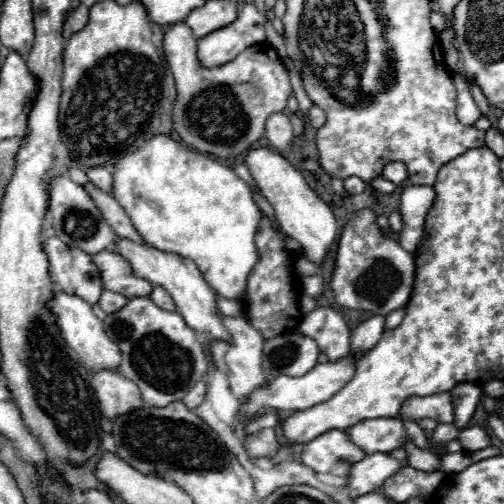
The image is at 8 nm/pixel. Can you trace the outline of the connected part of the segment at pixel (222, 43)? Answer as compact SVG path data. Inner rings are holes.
M244 4L236 22L198 40L198 62L204 68L216 68L234 60L248 46L266 40L264 14L254 4Z

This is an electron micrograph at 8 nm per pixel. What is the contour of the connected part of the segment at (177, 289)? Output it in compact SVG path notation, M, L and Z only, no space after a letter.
M122 238L118 240L118 244L114 244L114 252L118 252L130 262L134 276L148 280L152 286L166 288L166 292L170 292L176 304L178 314L186 320L190 328L194 328L196 332L202 332L208 340L230 340L230 334L224 328L218 308L216 308L216 292L206 284L198 266L190 258L168 254L148 244L134 244L132 240L122 240Z

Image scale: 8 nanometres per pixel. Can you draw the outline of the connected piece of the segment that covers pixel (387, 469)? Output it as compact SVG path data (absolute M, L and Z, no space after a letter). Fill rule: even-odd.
M368 454L354 468L350 468L348 488L350 496L362 496L366 492L376 492L386 478L390 478L398 468L402 468L402 462L388 454Z

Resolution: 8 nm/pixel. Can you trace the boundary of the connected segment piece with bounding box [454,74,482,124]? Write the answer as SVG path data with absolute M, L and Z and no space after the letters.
M454 74L454 84L456 84L456 90L458 90L458 108L456 108L458 120L462 124L474 124L482 114L480 114L476 102L472 100L470 82L462 74Z

